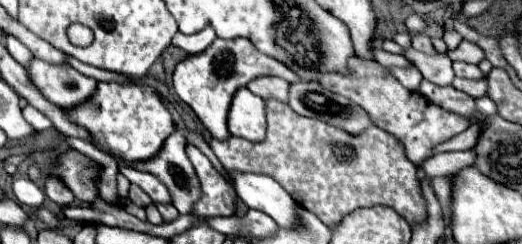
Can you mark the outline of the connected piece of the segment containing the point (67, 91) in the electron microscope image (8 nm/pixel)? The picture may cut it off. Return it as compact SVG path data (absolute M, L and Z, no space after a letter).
M33 58L29 76L43 96L61 108L75 108L91 100L97 88L97 80L83 76L69 64L53 66L39 58Z

